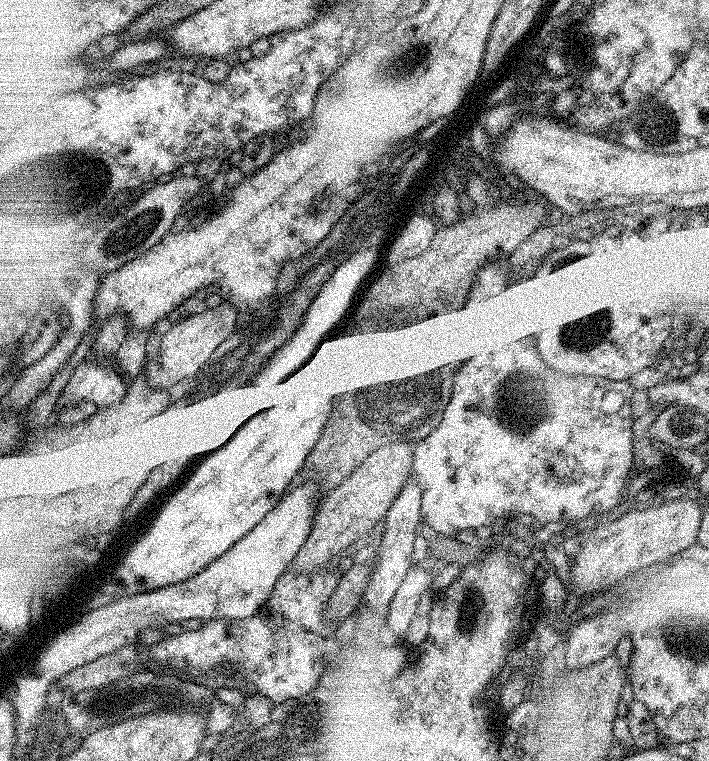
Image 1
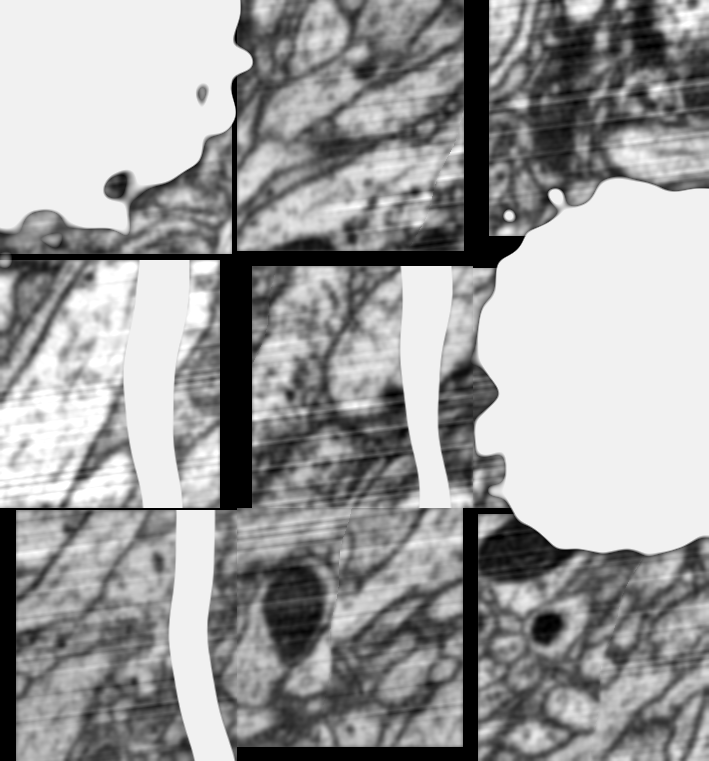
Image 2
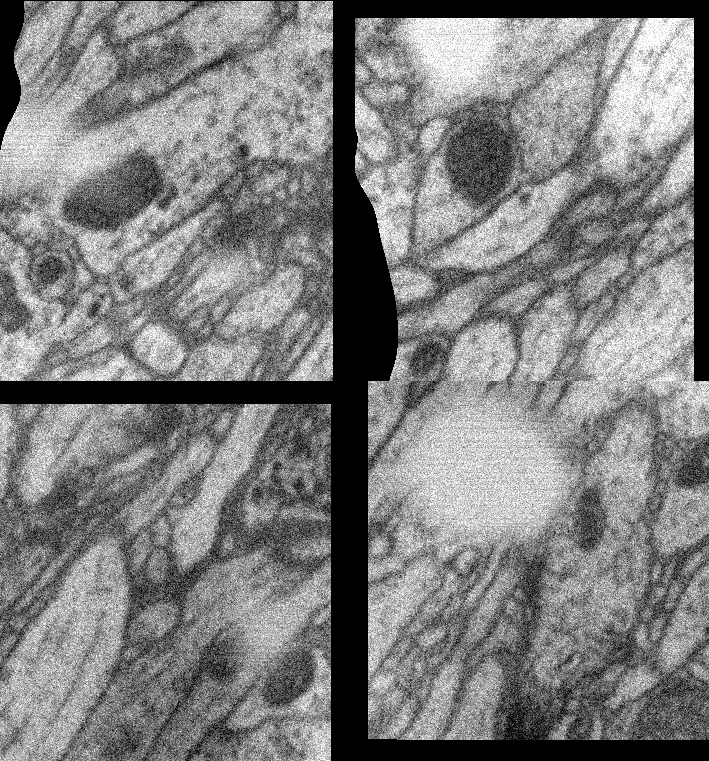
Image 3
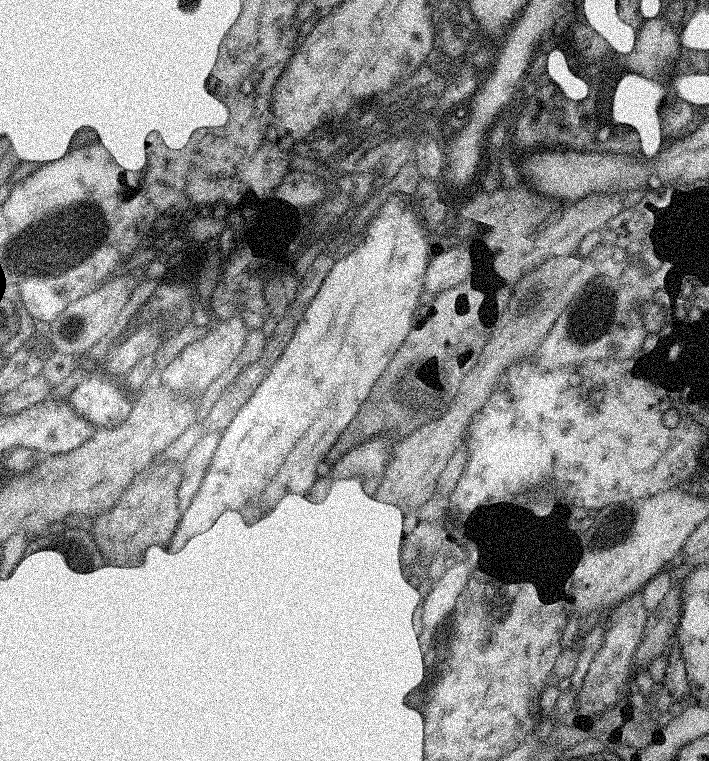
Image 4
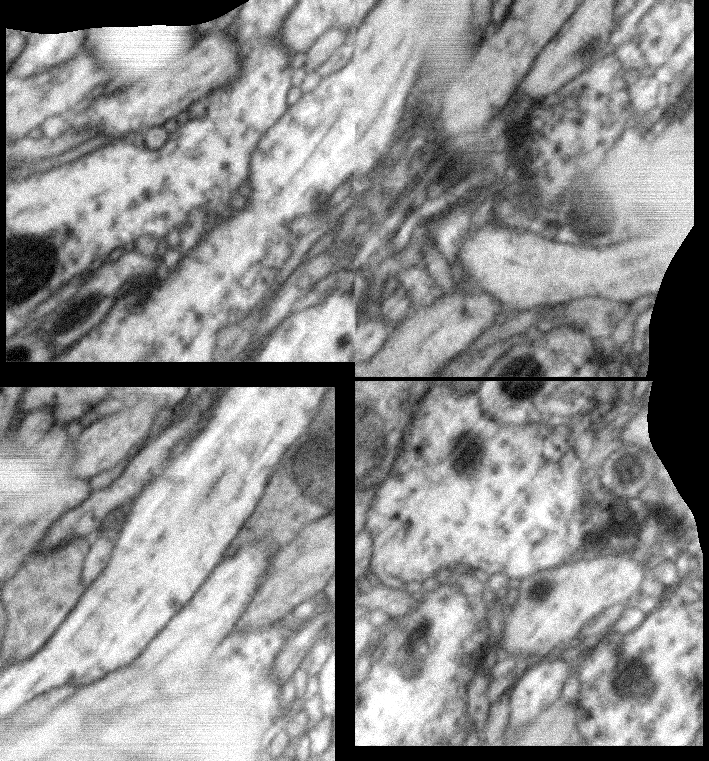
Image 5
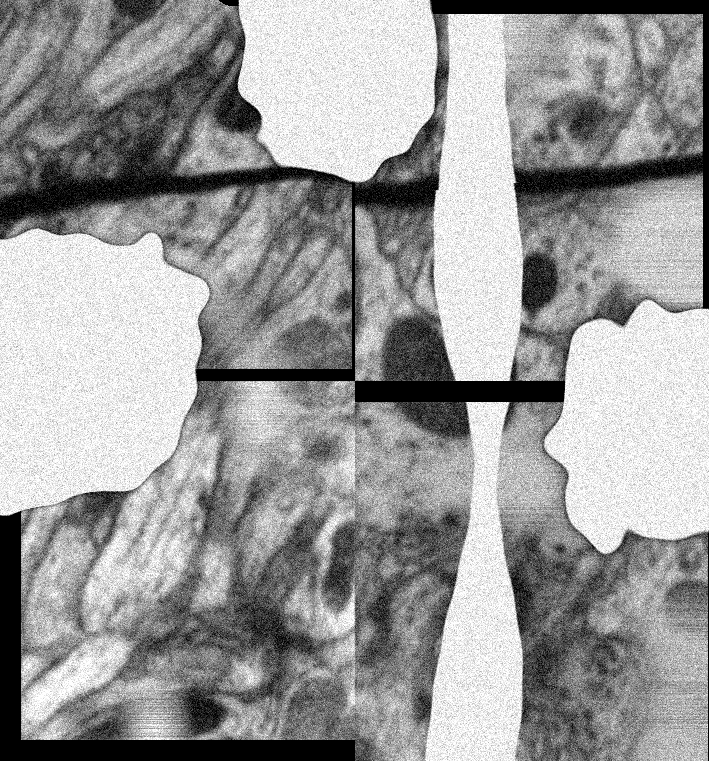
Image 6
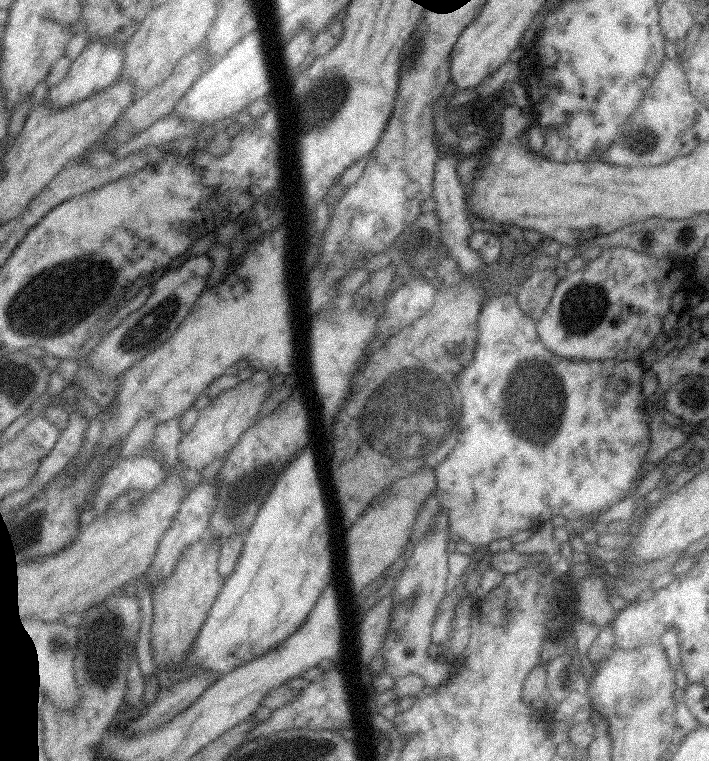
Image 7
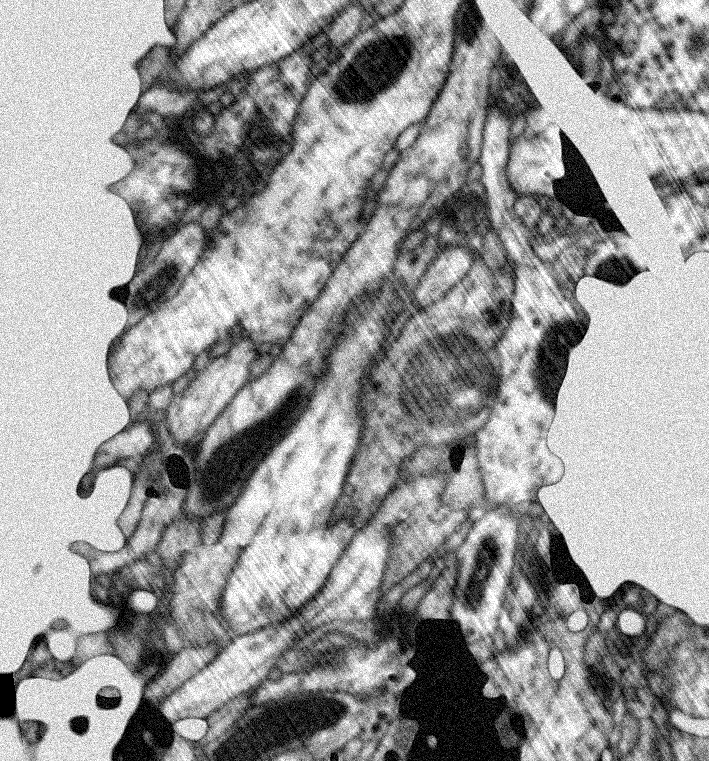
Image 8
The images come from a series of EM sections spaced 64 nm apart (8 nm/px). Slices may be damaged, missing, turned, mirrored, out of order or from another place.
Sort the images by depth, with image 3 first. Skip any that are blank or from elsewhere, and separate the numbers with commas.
3, 4, 2, 5, 1, 7, 8, 6

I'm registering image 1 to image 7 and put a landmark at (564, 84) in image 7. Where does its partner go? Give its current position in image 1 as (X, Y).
(598, 60)

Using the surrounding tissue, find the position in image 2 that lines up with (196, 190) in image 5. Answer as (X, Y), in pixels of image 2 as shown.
(267, 405)

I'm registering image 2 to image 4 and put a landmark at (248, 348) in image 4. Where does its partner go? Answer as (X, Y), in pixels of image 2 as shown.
(0, 344)

